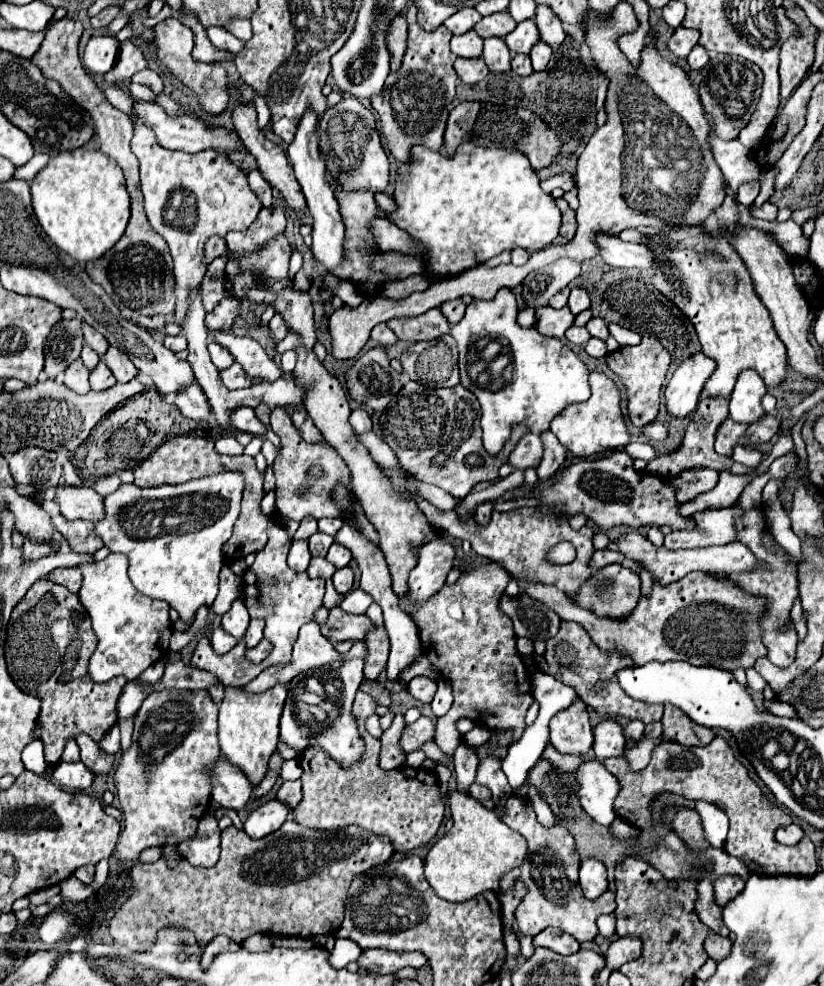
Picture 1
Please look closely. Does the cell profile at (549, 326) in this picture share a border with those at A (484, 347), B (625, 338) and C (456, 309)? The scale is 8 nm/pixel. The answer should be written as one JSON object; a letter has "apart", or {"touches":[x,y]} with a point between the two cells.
{"A":{"touches":[545,335]},"B":"apart","C":"apart"}

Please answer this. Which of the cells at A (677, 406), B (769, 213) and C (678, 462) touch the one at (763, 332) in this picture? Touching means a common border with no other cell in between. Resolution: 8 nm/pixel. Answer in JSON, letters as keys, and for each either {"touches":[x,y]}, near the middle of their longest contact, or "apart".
{"A":{"touches":[711,373]},"B":"apart","C":{"touches":[714,397]}}

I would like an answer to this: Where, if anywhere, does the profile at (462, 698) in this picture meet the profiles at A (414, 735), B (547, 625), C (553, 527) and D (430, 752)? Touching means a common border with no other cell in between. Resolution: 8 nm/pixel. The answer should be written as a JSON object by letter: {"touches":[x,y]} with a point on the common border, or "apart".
{"A":{"touches":[435,729]},"B":{"touches":[506,614]},"C":{"touches":[503,566]},"D":{"touches":[439,747]}}

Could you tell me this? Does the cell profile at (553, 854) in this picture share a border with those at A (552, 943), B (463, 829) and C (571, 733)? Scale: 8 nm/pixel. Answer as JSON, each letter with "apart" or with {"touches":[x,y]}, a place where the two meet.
{"A":{"touches":[559,930]},"B":{"touches":[527,849]},"C":"apart"}

